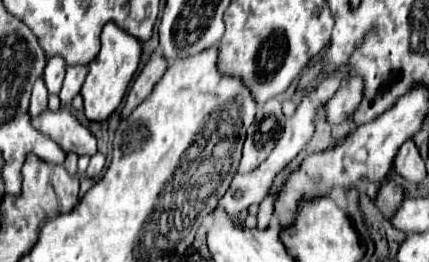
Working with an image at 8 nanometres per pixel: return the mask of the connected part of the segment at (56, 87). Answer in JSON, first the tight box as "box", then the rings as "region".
{"box":[44,58,66,94],"region":[[[50,58],[44,68],[44,82],[50,94],[58,94],[62,88],[62,80],[66,74],[66,62],[62,58]]]}

